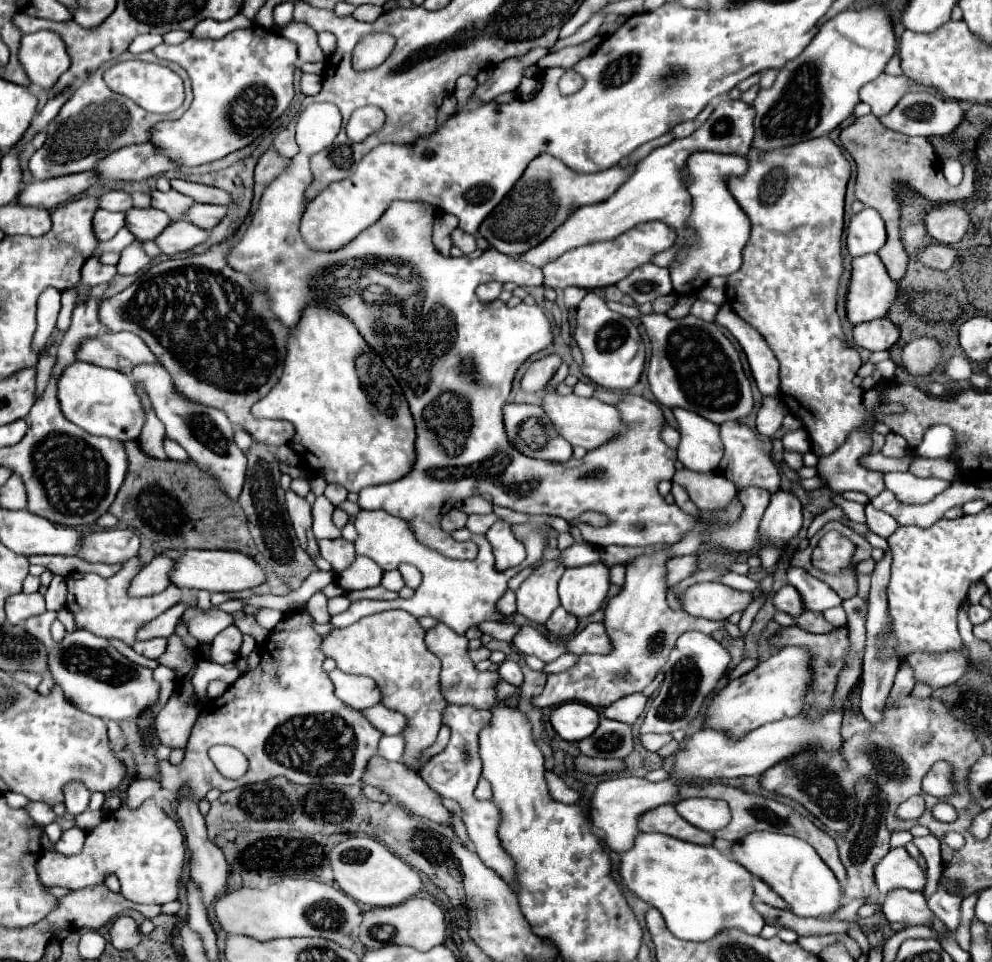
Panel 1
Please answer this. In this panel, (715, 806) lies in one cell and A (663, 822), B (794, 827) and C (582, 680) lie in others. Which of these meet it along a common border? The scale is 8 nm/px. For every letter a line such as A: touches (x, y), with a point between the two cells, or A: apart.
A: touches (690, 822)
B: touches (714, 798)
C: apart

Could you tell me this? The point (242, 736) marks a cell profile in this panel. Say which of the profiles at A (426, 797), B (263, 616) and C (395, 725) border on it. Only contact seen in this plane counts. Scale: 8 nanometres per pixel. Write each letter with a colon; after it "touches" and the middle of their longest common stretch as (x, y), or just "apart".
A: touches (366, 767)
B: touches (277, 623)
C: touches (371, 723)

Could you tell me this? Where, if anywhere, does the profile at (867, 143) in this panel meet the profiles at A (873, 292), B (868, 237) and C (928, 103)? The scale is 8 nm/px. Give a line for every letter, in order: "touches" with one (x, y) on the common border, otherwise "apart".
A: touches (885, 268)
B: touches (883, 223)
C: touches (898, 131)

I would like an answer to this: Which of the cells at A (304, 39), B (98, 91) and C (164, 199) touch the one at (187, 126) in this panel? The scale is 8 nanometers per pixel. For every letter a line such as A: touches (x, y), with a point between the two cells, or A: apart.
A: touches (292, 42)
B: touches (168, 119)
C: apart

